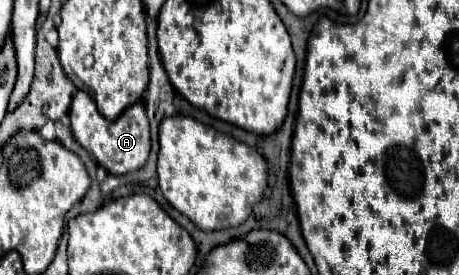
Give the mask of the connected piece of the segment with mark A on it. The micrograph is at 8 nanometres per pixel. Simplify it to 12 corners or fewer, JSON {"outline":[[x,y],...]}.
{"outline":[[76,91],[70,127],[76,141],[112,175],[148,159],[144,105],[118,119],[98,113]]}

